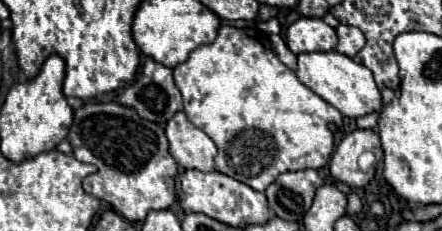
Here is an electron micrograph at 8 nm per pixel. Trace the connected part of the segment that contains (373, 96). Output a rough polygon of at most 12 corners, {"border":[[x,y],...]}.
{"border":[[336,50],[300,54],[296,76],[342,116],[382,108],[372,72]]}

